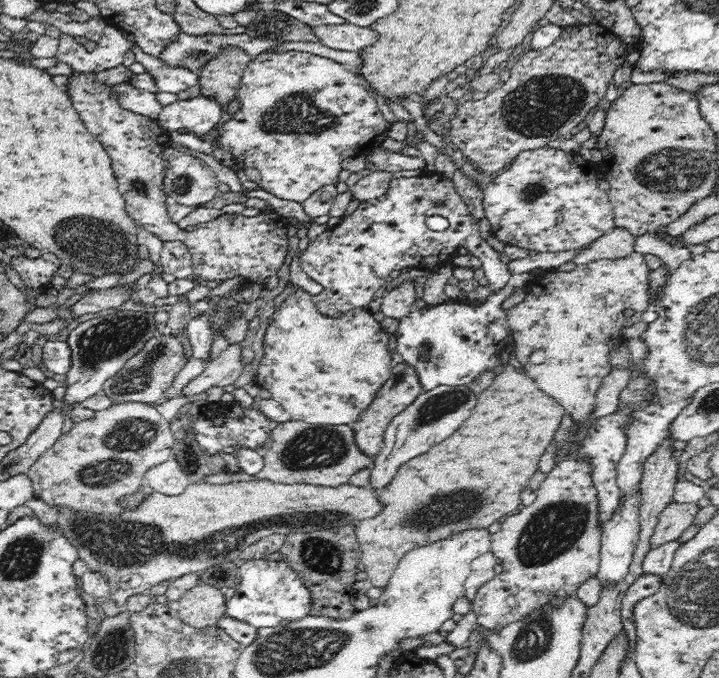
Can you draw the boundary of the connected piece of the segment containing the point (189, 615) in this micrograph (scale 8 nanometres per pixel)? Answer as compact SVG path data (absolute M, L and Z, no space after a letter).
M196 585L187 590L174 607L181 621L196 628L216 625L225 616L227 601L224 595L211 585Z

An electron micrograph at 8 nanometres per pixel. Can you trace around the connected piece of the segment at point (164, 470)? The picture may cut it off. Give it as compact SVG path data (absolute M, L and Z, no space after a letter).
M175 458L150 468L144 481L154 491L166 496L182 494L191 483Z

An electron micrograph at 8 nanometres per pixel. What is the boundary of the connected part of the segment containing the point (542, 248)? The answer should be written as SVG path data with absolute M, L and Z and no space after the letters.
M547 146L522 150L510 162L508 170L498 172L483 190L483 209L491 226L491 234L506 245L520 246L539 253L579 250L604 236L616 227L616 223L608 193L599 186L601 176L594 170L590 162L574 151L566 152Z

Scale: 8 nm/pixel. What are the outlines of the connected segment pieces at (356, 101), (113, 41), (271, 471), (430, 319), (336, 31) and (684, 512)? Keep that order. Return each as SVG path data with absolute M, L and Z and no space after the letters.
M301 51L262 53L248 63L242 75L236 96L240 109L229 121L206 136L168 132L169 142L212 154L212 142L217 139L234 160L240 160L248 168L260 172L258 188L276 198L301 203L321 186L337 182L342 160L369 151L373 148L374 138L382 136L386 130L388 132L391 125L382 117L378 107L379 99L373 91L364 88L364 82L365 79L355 69L330 58Z
M107 25L102 37L96 42L96 48L89 52L74 37L61 33L55 58L69 64L79 73L97 73L120 66L132 44L124 37L125 34L117 26Z
M300 420L278 423L271 430L272 444L263 456L264 468L254 476L244 472L211 474L204 478L205 483L227 484L250 480L270 480L287 485L316 485L332 487L336 482L348 481L354 474L372 467L374 458L360 452L355 443L351 425L318 425Z
M530 273L514 274L506 286L490 292L485 302L469 305L459 301L449 301L426 309L415 310L404 315L395 333L396 351L405 364L414 367L418 373L423 392L438 386L470 386L478 376L497 371L501 367L500 354L504 348L503 340L509 338L507 311L502 302L515 290L530 281Z
M346 22L315 26L313 33L324 46L334 50L348 50L348 52L361 52L364 47L370 46L377 39L377 32L370 27L356 26Z
M672 502L668 504L660 513L658 524L654 527L650 539L651 548L677 540L680 534L693 524L694 517L699 510L697 503L678 504Z

